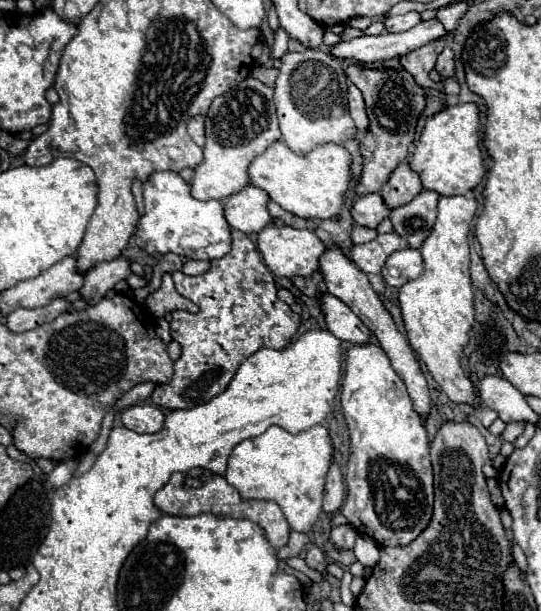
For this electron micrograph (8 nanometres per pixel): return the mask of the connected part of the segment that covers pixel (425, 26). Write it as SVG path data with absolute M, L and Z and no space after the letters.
M430 19L430 21L420 21L414 29L408 29L404 33L382 33L378 37L362 35L350 41L340 41L330 49L330 53L338 59L352 59L364 65L364 63L402 57L442 35L444 35L442 23Z

